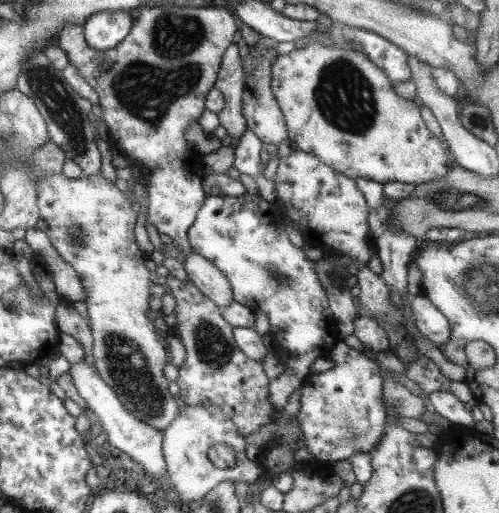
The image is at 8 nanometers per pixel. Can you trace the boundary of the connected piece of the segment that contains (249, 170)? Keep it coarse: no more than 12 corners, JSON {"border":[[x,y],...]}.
{"border":[[253,132],[237,138],[233,168],[255,179],[264,145]]}

